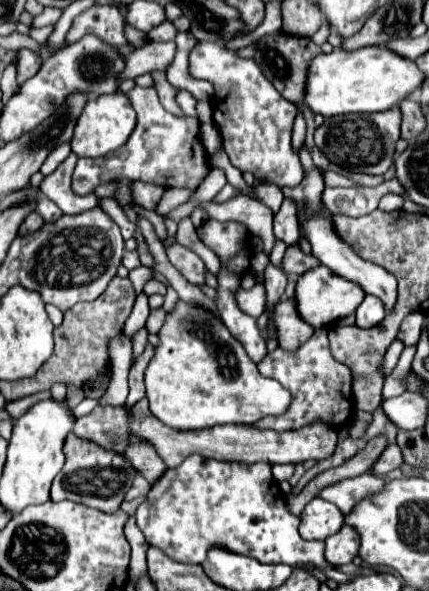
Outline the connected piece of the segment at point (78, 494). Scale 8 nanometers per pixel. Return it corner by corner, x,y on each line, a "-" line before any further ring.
74,434
66,438
64,454
66,454
66,464
52,482
52,500
54,502
74,500
78,504
86,504
88,508
114,514
120,508
136,476
132,464
122,456
114,456
112,452
98,448
96,444
86,444
86,440
80,440

